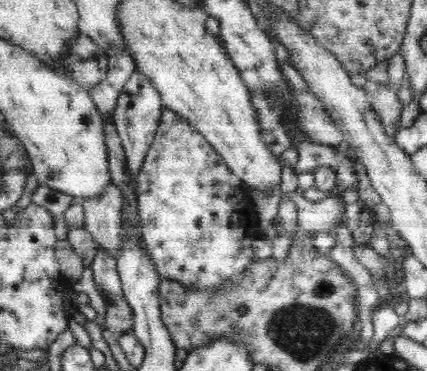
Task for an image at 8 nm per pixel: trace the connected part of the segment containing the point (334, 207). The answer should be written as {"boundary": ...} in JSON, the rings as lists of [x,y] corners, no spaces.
{"boundary":[[[298,187],[295,191],[286,193],[297,206],[297,225],[309,233],[327,232],[334,229],[343,218],[344,202],[338,196],[332,196],[322,202],[310,202]]]}

